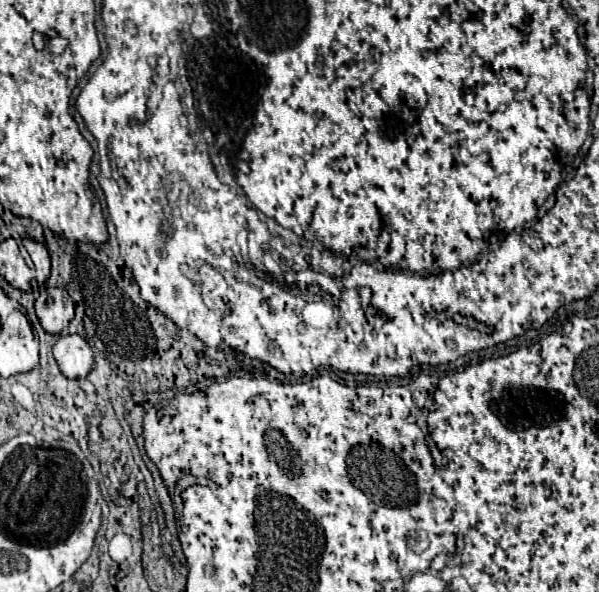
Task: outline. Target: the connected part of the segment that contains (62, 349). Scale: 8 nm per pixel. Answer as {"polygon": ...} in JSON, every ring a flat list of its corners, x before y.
{"polygon":[[63,334,53,346,53,356,67,378,83,378,93,368,93,348,79,334]]}

